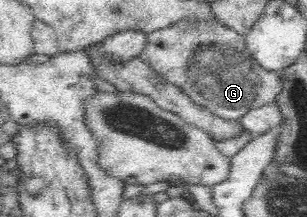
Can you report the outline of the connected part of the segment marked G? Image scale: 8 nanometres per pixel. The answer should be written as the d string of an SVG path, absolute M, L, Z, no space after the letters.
M180 21L174 26L150 33L147 35L146 44L138 59L150 65L150 68L162 77L162 80L178 87L192 102L228 121L238 121L251 110L274 104L282 90L280 73L268 71L260 66L260 63L247 49L245 35L238 34L238 31L220 22L208 25L208 23Z

